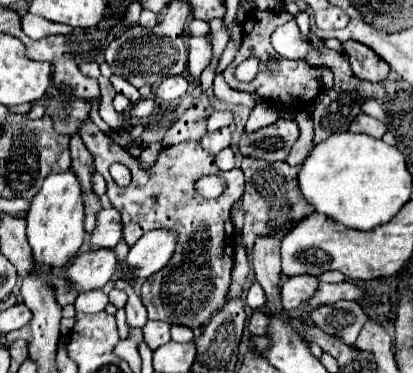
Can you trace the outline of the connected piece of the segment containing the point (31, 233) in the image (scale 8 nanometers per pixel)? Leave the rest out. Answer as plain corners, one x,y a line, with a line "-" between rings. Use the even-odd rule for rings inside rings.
72,169
64,173
52,173
42,189
30,203
30,211
26,217
26,237
34,253
34,261
38,265
46,265
50,269
62,269
70,263
72,257
80,251
84,243
84,205
82,205
82,189
72,173

